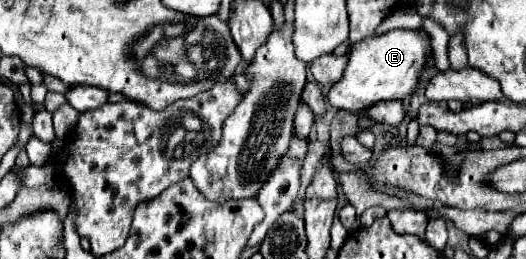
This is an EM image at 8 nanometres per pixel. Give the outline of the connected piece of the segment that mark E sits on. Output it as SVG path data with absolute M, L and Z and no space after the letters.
M391 30L383 36L371 36L359 44L353 44L341 80L335 82L327 94L329 104L345 112L359 114L383 100L403 100L419 86L417 74L425 68L427 48L429 34L425 30Z

